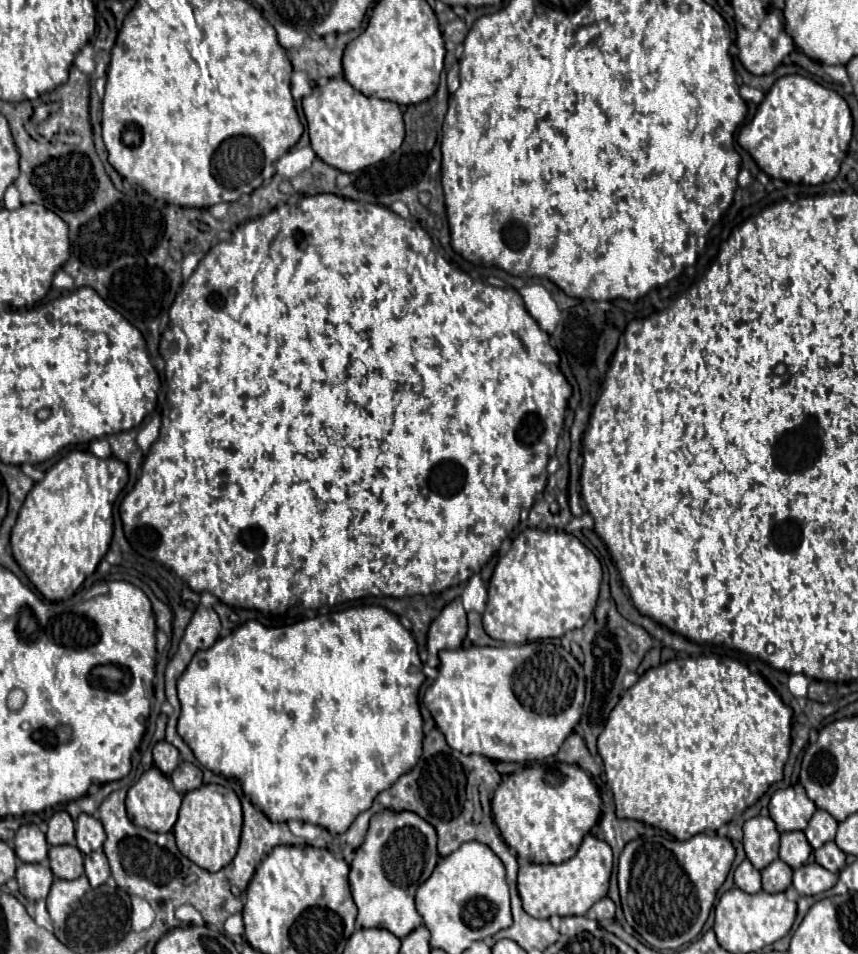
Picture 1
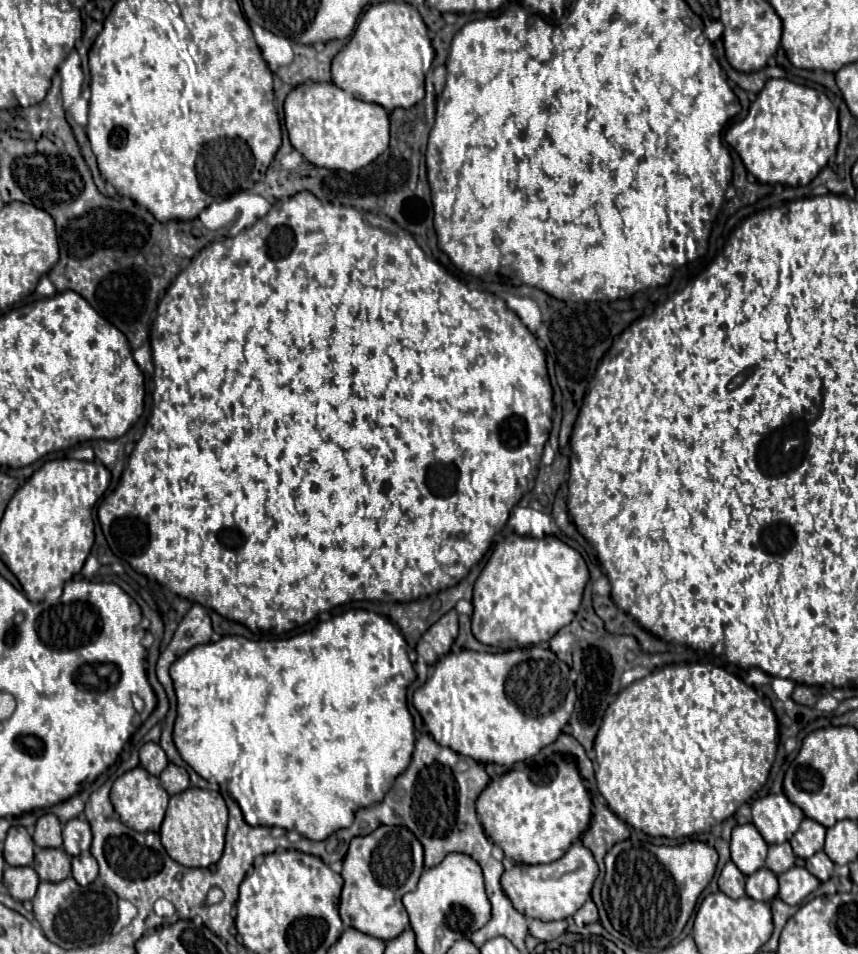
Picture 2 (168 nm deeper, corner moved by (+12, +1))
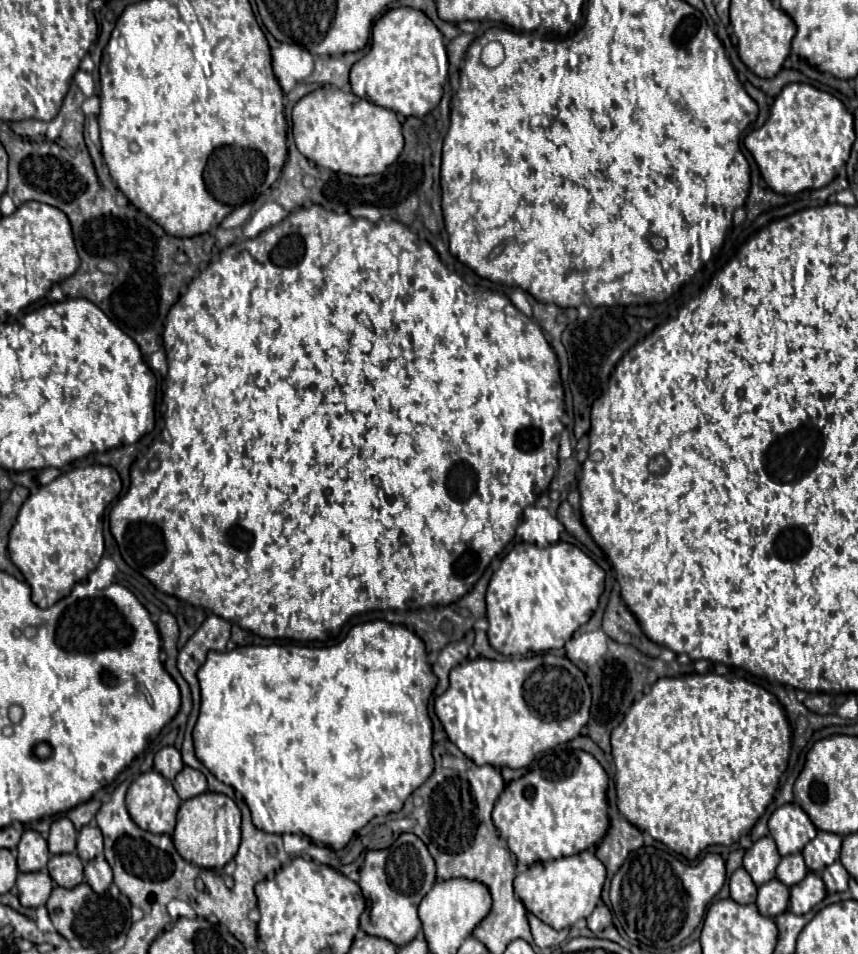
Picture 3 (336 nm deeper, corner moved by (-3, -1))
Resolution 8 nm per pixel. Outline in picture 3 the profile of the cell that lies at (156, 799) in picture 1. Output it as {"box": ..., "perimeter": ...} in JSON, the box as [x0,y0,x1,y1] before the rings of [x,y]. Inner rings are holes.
{"box":[127,770,179,834],"perimeter":[[[155,770],[141,774],[127,790],[127,810],[133,822],[153,834],[173,834],[179,806],[173,784]]]}

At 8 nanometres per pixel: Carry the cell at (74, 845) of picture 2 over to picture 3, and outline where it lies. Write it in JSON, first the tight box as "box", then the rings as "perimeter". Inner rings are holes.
{"box":[77,826,103,862],"perimeter":[[[83,826],[77,836],[77,854],[83,862],[93,860],[103,850],[103,834],[97,826]]]}

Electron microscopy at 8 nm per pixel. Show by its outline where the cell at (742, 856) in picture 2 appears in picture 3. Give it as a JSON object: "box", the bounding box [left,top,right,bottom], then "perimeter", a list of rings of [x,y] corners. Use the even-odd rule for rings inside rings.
{"box":[743,836,781,886],"perimeter":[[[763,836],[749,850],[745,850],[743,868],[749,872],[753,882],[761,886],[767,880],[775,878],[779,860],[781,860],[781,854],[775,846],[775,840],[771,836]]]}

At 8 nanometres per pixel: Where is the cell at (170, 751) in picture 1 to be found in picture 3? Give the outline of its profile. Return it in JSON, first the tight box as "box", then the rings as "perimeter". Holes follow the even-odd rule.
{"box":[155,746,183,780],"perimeter":[[[165,746],[155,754],[155,770],[161,772],[167,780],[173,780],[181,768],[183,768],[183,760],[175,746]]]}

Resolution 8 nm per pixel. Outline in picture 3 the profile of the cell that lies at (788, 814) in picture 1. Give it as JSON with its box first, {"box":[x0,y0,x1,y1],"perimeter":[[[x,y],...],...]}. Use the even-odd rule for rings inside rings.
{"box":[769,804,817,854],"perimeter":[[[783,804],[769,818],[769,834],[773,836],[779,854],[795,854],[801,852],[803,846],[815,838],[817,828],[809,820],[809,816],[795,804]]]}

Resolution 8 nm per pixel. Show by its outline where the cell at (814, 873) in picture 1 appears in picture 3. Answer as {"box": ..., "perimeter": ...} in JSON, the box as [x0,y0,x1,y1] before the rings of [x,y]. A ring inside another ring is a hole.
{"box":[791,872,827,914],"perimeter":[[[807,872],[807,876],[799,884],[791,886],[791,912],[793,914],[809,912],[825,898],[825,894],[827,890],[821,876],[815,872]]]}

